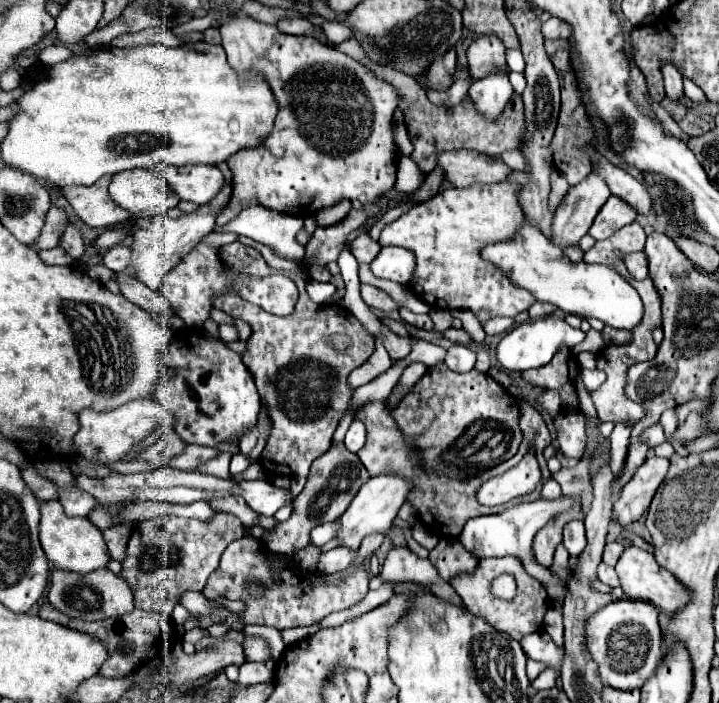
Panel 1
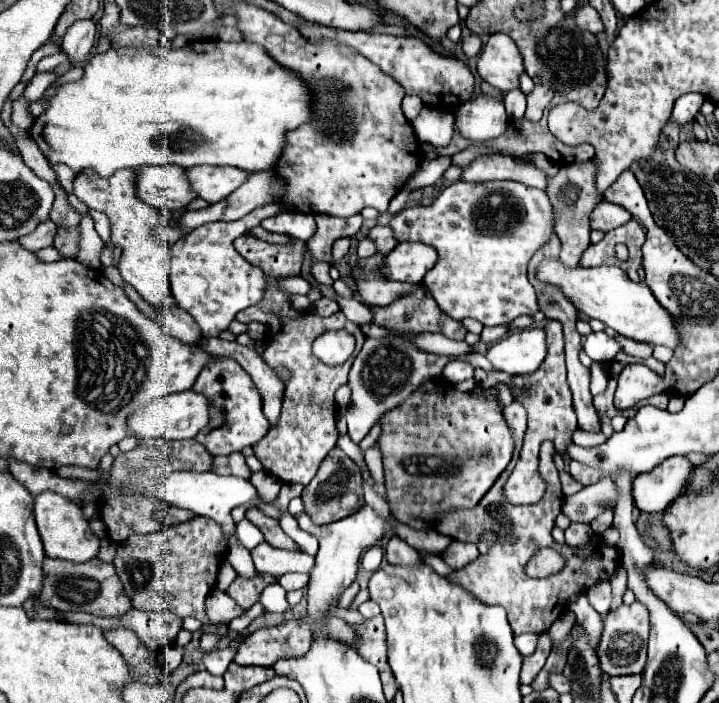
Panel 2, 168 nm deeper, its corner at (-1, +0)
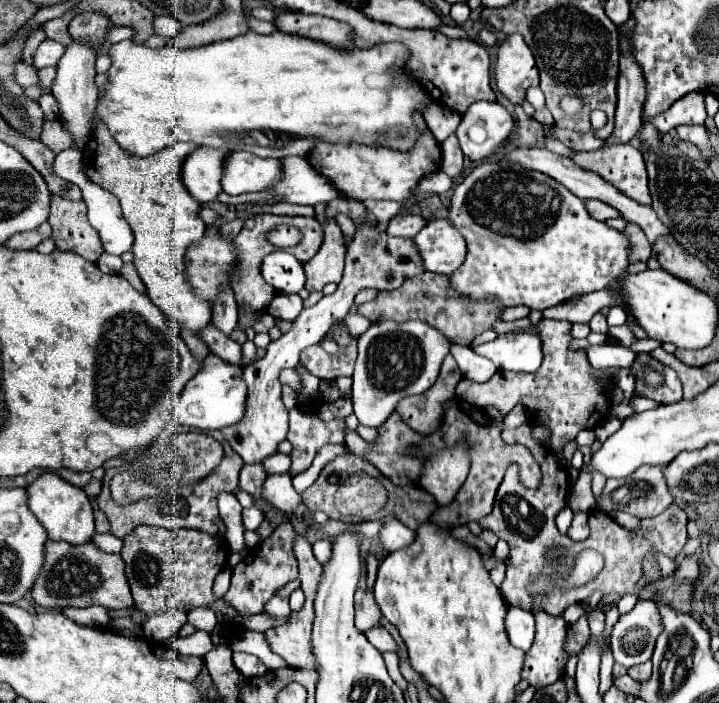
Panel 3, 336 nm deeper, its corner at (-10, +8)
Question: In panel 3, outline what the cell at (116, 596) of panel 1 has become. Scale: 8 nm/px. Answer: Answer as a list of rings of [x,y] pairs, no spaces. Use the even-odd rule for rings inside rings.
[[[47,541],[45,563],[31,593],[33,601],[45,609],[91,605],[103,605],[105,609],[133,607],[133,597],[127,585],[123,559],[115,553],[109,555],[99,551],[93,543],[69,545],[67,541]]]

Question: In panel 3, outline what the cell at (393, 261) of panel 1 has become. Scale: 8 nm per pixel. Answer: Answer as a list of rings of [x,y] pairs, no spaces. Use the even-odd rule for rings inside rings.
[[[447,219],[429,221],[413,241],[425,271],[449,275],[465,261],[465,241]]]

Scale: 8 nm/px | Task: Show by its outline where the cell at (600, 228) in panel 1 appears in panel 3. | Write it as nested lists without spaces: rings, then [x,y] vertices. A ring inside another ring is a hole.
[[[589,199],[589,201],[585,201],[585,205],[587,205],[589,215],[591,215],[593,219],[597,219],[597,221],[607,221],[607,219],[611,219],[611,217],[621,217],[621,213],[619,213],[617,209],[613,209],[611,205],[607,205],[607,203],[603,203],[603,201]]]

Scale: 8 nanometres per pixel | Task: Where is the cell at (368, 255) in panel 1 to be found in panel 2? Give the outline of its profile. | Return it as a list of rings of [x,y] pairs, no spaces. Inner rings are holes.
[[[376,225],[374,229],[370,229],[370,237],[372,241],[376,243],[378,251],[380,253],[390,253],[396,245],[398,245],[398,239],[394,237],[394,233],[390,231],[390,225]]]

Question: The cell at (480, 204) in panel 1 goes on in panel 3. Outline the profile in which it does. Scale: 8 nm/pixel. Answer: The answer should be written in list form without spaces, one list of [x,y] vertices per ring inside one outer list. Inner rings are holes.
[[[491,161],[477,165],[453,191],[447,219],[467,241],[465,263],[449,275],[451,287],[475,301],[495,297],[503,309],[525,305],[533,309],[547,309],[559,305],[575,295],[605,289],[611,277],[627,269],[627,239],[621,231],[607,227],[587,215],[585,203],[571,195],[555,179],[529,171],[507,161]]]

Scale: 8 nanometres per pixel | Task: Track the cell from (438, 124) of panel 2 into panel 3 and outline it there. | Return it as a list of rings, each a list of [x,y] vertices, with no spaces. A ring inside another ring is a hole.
[[[455,133],[441,143],[441,153],[441,171],[449,177],[457,177],[463,171],[463,151],[459,149]]]

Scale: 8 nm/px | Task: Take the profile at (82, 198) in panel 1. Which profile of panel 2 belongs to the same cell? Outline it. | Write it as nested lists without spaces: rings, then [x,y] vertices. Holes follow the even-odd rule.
[[[92,169],[78,173],[74,179],[74,195],[84,201],[90,209],[104,211],[112,223],[112,243],[122,249],[118,271],[126,283],[130,283],[140,297],[158,311],[176,307],[174,295],[170,293],[170,247],[164,241],[156,241],[154,229],[164,223],[170,213],[154,209],[140,201],[136,195],[136,169],[122,169],[112,177],[98,177]]]

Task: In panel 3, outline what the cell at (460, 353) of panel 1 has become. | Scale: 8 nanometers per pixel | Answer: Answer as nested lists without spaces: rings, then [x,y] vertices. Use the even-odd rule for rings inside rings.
[[[453,345],[451,349],[451,355],[455,357],[457,365],[459,365],[459,371],[465,379],[471,379],[471,381],[487,381],[493,377],[493,373],[497,371],[497,367],[487,359],[487,357],[481,357],[477,355],[471,347],[461,347],[461,345]]]

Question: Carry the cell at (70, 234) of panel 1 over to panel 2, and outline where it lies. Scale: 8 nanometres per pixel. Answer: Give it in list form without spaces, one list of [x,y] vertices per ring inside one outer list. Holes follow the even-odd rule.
[[[54,183],[52,189],[54,189],[54,195],[56,195],[56,201],[54,201],[52,209],[50,209],[50,219],[52,219],[56,225],[76,227],[76,225],[80,223],[82,215],[80,215],[74,207],[70,207],[68,197],[66,197],[66,193],[60,189],[60,185]]]

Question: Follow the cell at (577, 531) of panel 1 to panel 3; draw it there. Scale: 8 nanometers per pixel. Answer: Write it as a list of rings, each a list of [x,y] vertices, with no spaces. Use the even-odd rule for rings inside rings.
[[[575,513],[573,523],[571,523],[569,531],[567,531],[567,535],[569,535],[573,541],[583,541],[583,539],[589,535],[587,519],[589,519],[589,515],[587,515],[587,513]]]

